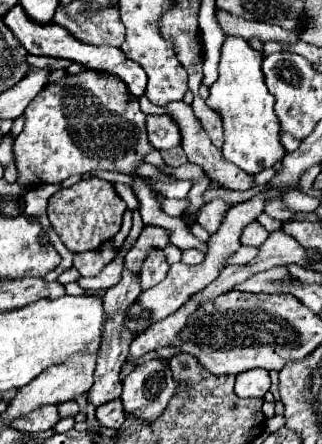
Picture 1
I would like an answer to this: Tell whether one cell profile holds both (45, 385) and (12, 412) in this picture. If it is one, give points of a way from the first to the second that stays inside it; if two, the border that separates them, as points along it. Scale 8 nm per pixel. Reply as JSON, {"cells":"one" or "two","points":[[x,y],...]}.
{"cells":"one","points":[[27,397]]}

